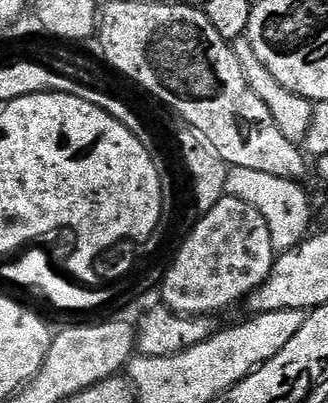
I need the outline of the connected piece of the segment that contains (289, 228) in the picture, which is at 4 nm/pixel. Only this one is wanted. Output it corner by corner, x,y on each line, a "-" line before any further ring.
232,167
227,169
227,195
241,198
241,202
249,202
253,210
260,212
261,218
265,218
269,226
276,253
298,248
312,231
311,200
303,186
298,180
281,178
277,174
265,174
262,170

